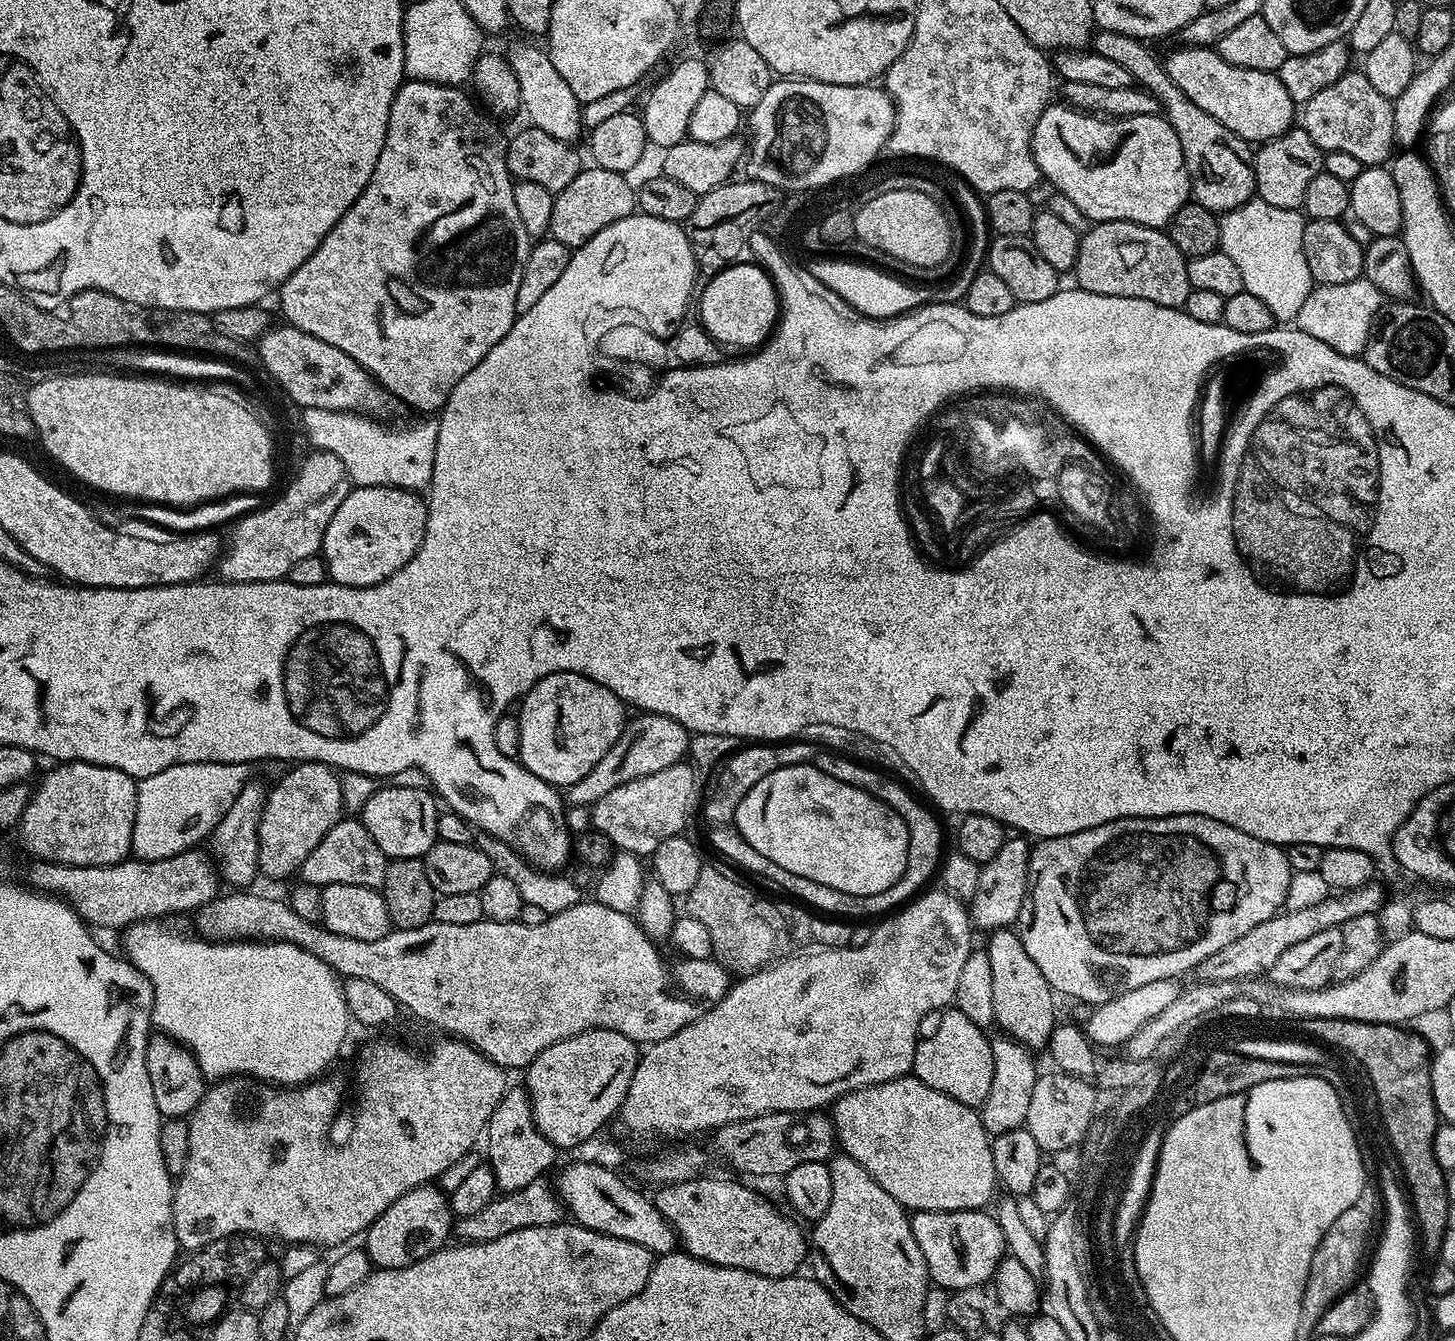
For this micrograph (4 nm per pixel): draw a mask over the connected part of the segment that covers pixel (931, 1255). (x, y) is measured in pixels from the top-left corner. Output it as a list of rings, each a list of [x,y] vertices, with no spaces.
[[[984,1210],[912,1212],[910,1219],[914,1242],[918,1242],[922,1258],[926,1258],[928,1278],[935,1287],[979,1288],[995,1277],[996,1267],[1006,1255],[1004,1235],[995,1215]]]

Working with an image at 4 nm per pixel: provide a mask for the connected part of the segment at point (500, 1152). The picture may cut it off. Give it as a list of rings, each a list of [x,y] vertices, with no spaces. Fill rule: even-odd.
[[[513,1085],[505,1091],[494,1114],[488,1120],[486,1140],[487,1136],[488,1156],[486,1152],[486,1160],[495,1176],[497,1191],[502,1194],[517,1192],[530,1182],[541,1179],[545,1175],[544,1172],[553,1164],[555,1156],[558,1156],[558,1150],[538,1130],[533,1120],[532,1104],[529,1101],[527,1089],[521,1085],[520,1087]]]

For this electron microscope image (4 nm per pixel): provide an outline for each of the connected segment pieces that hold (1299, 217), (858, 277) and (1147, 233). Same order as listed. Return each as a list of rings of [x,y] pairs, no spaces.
[[[1259,198],[1247,200],[1242,206],[1223,213],[1219,217],[1220,246],[1219,251],[1226,254],[1238,266],[1242,274],[1244,291],[1257,296],[1270,309],[1270,314],[1278,322],[1295,321],[1298,310],[1302,310],[1302,302],[1311,294],[1314,281],[1310,274],[1310,266],[1306,266],[1306,250],[1302,250],[1302,234],[1306,217],[1300,208],[1283,208],[1270,206],[1270,202],[1262,202]]]
[[[828,258],[813,259],[816,261],[810,264],[812,276],[818,278],[818,282],[822,282],[822,286],[826,286],[826,290],[830,290],[832,296],[837,296],[848,311],[858,314],[858,318],[893,320],[896,316],[905,316],[907,312],[921,307],[919,287],[900,288],[900,282],[896,284],[898,278],[890,278],[885,272],[855,259],[854,261],[824,259]]]
[[[1121,220],[1093,223],[1089,231],[1081,235],[1075,276],[1075,283],[1081,292],[1118,298],[1142,298],[1163,308],[1183,309],[1186,298],[1193,290],[1188,260],[1178,246],[1174,246],[1167,231]]]

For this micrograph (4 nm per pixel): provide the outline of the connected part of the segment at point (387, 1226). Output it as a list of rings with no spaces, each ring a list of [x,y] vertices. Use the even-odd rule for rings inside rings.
[[[423,1184],[421,1188],[402,1194],[398,1202],[386,1206],[384,1213],[369,1226],[363,1237],[365,1240],[362,1240],[362,1247],[376,1268],[405,1268],[445,1247],[449,1243],[448,1235],[451,1237],[453,1232],[454,1217],[449,1197],[439,1187]]]

